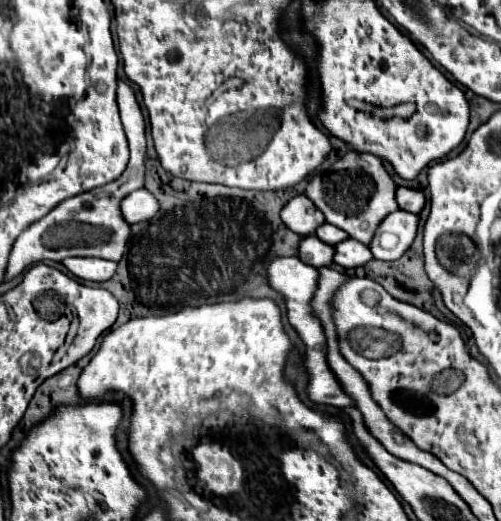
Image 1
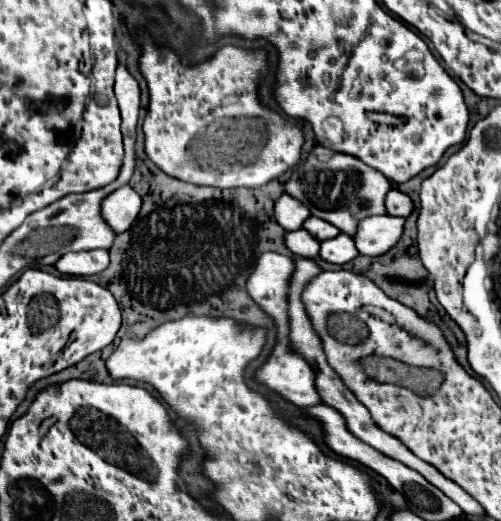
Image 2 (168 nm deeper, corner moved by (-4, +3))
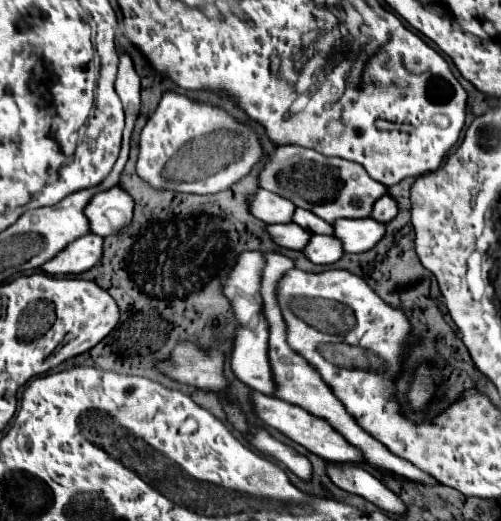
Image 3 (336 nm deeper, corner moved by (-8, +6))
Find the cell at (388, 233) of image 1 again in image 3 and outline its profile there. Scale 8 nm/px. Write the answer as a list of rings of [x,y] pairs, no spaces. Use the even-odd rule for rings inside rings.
[[[372,217],[338,219],[334,223],[334,235],[342,241],[346,253],[364,253],[370,251],[386,235],[386,225],[374,221]]]

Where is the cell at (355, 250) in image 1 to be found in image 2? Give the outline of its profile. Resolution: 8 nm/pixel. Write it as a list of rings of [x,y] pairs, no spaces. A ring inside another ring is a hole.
[[[340,234],[332,240],[324,240],[320,242],[320,254],[318,254],[324,262],[330,264],[348,264],[350,260],[354,260],[358,256],[358,250],[354,248],[354,240],[350,240],[350,236]]]

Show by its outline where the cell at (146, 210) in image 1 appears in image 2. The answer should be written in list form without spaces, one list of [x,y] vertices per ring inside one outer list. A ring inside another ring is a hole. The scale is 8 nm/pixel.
[[[122,186],[102,200],[100,214],[114,234],[122,234],[136,220],[140,206],[142,206],[142,198],[130,186]]]

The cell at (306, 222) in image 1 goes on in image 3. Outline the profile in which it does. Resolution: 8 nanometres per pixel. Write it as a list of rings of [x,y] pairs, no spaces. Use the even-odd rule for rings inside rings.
[[[258,189],[254,197],[250,197],[250,213],[266,223],[290,223],[296,205],[286,201],[286,197],[278,197],[266,189]]]

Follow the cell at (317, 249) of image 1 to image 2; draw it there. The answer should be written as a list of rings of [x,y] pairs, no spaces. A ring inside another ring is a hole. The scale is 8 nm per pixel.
[[[304,228],[294,230],[294,232],[286,232],[284,244],[298,258],[316,258],[318,256],[320,242],[314,240],[314,236],[310,236]]]

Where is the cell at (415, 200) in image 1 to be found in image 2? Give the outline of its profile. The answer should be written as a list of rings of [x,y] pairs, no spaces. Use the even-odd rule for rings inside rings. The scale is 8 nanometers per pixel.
[[[392,188],[386,194],[386,214],[406,218],[410,212],[412,212],[412,200],[406,194],[402,194],[400,190]]]

